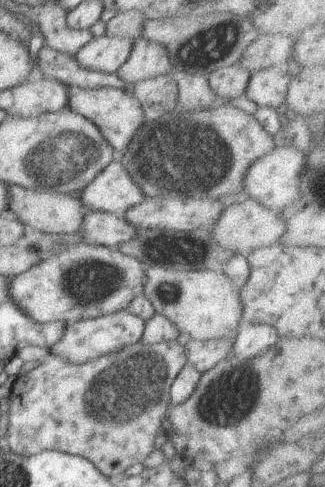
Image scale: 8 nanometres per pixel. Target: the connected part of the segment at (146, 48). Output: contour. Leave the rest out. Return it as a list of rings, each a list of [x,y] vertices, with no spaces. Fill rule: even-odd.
[[[144,38],[135,39],[131,55],[115,74],[128,86],[132,86],[160,75],[170,73],[172,66],[165,50]]]

